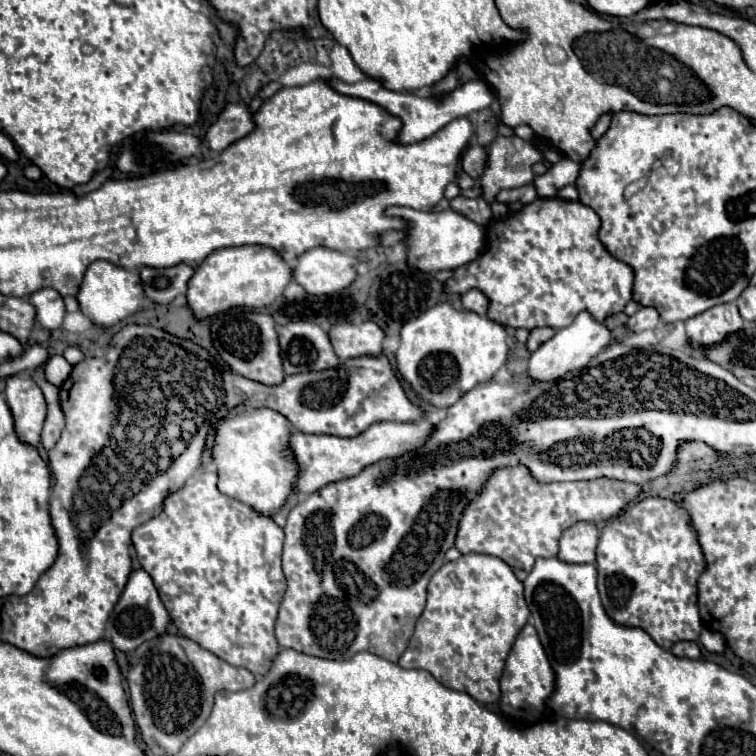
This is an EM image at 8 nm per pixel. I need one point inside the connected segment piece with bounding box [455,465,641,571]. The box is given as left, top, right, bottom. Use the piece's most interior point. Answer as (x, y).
(516, 518)

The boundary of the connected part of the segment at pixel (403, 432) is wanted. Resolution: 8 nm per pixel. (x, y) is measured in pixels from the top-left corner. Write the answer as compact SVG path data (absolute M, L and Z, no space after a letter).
M421 419L417 423L373 423L367 431L351 439L333 437L333 435L307 435L301 431L291 431L289 449L297 465L297 481L293 483L293 491L301 495L309 495L309 493L319 491L319 487L325 487L327 483L357 475L363 467L383 457L387 459L387 457L405 455L417 449L419 445L423 445L431 429L433 427L425 419Z

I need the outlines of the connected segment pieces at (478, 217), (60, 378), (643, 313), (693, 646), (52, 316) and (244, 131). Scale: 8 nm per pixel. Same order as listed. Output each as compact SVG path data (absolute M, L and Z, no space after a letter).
M459 195L451 201L451 209L467 215L469 219L473 219L475 223L481 223L481 225L487 225L493 219L491 205L483 197L481 199L467 199L467 197Z
M53 355L53 357L49 357L47 359L47 363L45 363L45 375L47 375L47 379L53 383L53 385L61 385L67 377L69 377L69 373L71 373L71 365L65 361L65 357L61 357L61 355Z
M641 307L635 315L629 317L629 327L631 331L643 331L643 329L655 329L659 323L659 313L655 307Z
M679 641L673 645L671 653L675 657L689 657L689 659L699 659L701 657L701 647L693 641Z
M51 287L39 289L29 297L29 301L35 305L37 321L45 329L59 329L61 327L63 317L65 317L67 311L65 311L63 297L55 289L51 289Z
M235 103L235 105L225 107L217 123L211 125L211 129L207 131L205 139L213 153L221 153L231 143L249 135L253 129L255 129L255 121L253 121L253 113L249 111L249 107Z

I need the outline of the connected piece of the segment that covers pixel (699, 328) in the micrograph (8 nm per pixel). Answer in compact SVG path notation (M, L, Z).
M721 303L687 319L685 329L691 345L705 347L721 343L727 337L727 333L743 329L743 319L735 303Z

